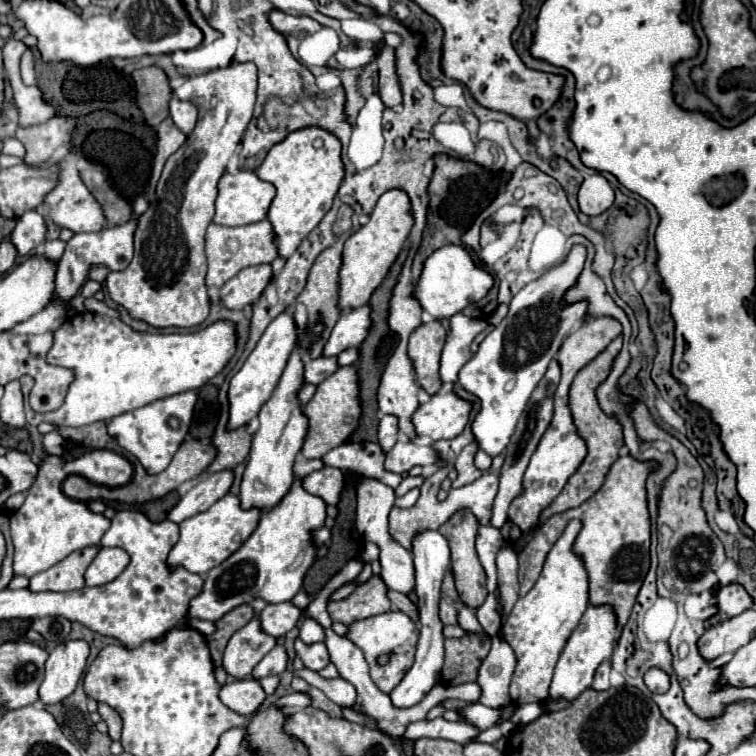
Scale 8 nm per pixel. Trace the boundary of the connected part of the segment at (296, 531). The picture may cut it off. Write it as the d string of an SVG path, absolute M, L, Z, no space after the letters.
M297 477L289 493L261 515L253 535L233 555L205 575L201 595L191 601L189 617L217 621L231 609L251 603L257 597L267 603L291 601L301 589L303 575L315 563L317 545L313 533L325 525L325 519L327 503L305 491L303 479Z

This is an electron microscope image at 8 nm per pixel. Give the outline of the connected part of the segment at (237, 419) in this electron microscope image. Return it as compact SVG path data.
M283 311L281 315L277 315L271 321L271 325L265 329L265 333L259 339L253 353L247 357L241 371L231 379L231 385L229 385L229 403L231 403L229 429L237 429L241 425L247 425L253 417L257 417L261 405L271 397L271 393L273 393L273 389L275 389L275 385L287 365L289 355L291 355L293 347L297 345L297 339L299 339L297 325L295 325L295 319L289 311Z

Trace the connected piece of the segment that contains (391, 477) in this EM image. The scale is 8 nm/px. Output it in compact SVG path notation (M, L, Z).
M343 443L335 449L331 449L323 463L329 467L361 473L367 477L377 477L389 487L397 487L402 481L402 476L395 473L387 473L383 469L385 451L379 443Z

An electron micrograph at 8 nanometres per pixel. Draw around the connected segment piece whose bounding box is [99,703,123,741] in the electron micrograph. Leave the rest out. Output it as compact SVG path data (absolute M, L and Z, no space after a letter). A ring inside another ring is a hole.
M99 703L99 715L103 717L103 721L109 727L109 737L113 741L119 741L121 739L121 727L123 727L121 715L115 709L111 709L109 705L103 705L103 703Z

